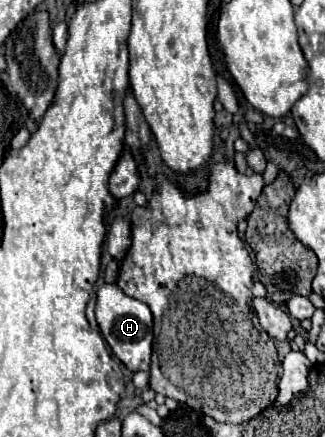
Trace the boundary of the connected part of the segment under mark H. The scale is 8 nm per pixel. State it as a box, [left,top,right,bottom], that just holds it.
[95,285,153,371]

